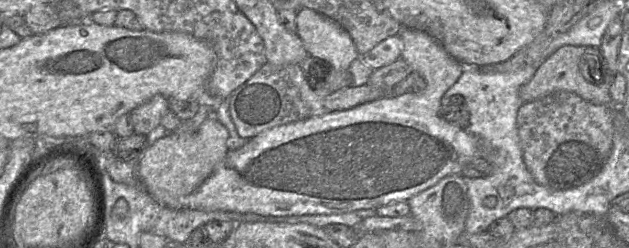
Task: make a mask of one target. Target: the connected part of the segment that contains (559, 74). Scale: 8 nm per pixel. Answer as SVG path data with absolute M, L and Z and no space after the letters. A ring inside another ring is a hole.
M572 45L562 46L548 58L543 60L531 79L520 88L519 96L522 102L534 101L558 91L568 91L577 94L582 99L592 104L612 105L609 93L610 76L608 74L605 74L605 76L604 74L601 74L601 77L599 76L600 73L603 72L603 61L600 49L598 57L594 54L588 55L588 58L585 60L583 73L580 69L580 63L587 48L589 47ZM593 60L597 60L600 67L597 67L596 71L590 74L589 65Z

